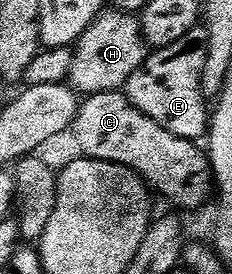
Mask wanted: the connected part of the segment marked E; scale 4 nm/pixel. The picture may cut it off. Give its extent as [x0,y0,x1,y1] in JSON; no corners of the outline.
[127,25,211,141]

